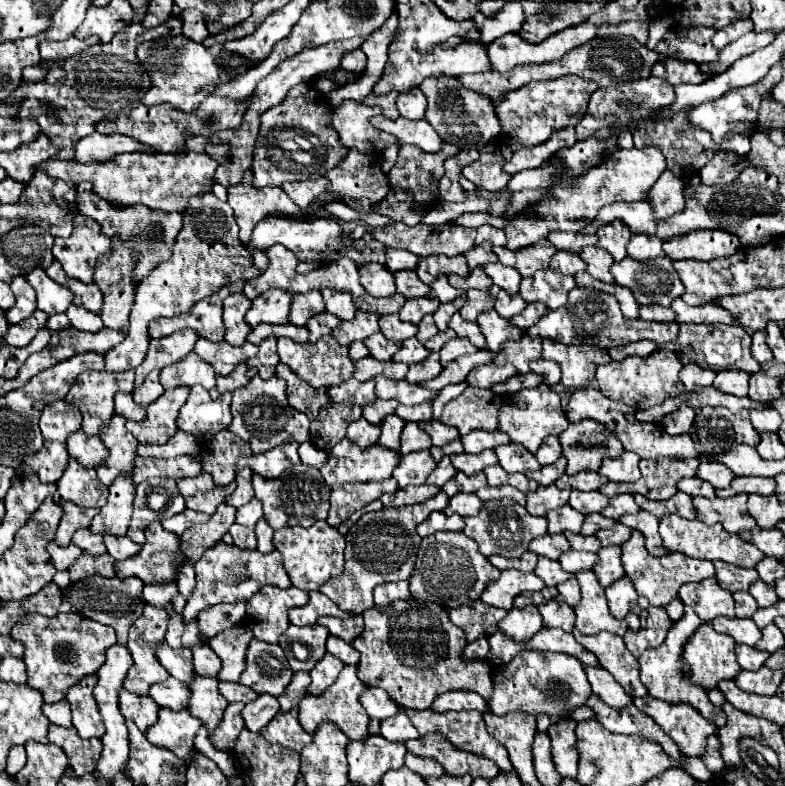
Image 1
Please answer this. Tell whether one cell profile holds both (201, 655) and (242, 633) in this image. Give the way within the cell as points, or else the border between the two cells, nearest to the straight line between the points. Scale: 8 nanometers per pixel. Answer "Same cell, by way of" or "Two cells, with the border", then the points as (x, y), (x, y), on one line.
Two cells, with the border (207, 642), (222, 661), (222, 667), (217, 677)

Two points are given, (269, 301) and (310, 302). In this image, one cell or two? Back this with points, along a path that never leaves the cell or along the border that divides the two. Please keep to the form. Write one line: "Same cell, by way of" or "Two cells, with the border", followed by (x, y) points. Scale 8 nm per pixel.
Two cells, with the border (289, 323), (290, 306), (293, 305), (293, 293)

